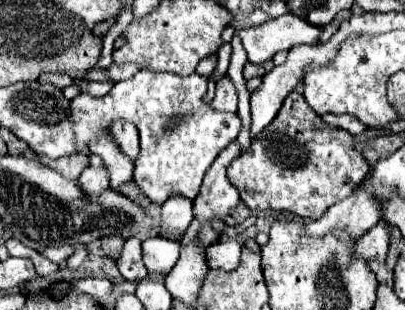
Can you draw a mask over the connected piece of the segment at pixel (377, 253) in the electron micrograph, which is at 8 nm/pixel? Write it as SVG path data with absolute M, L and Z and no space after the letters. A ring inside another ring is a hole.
M381 219L373 229L361 235L361 239L355 241L355 253L363 259L377 259L385 261L389 249L389 225L385 219Z

